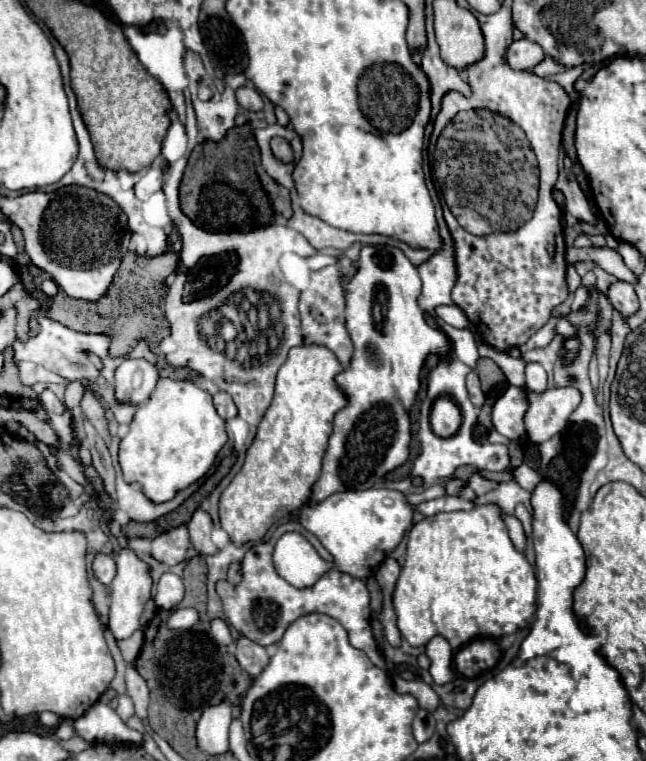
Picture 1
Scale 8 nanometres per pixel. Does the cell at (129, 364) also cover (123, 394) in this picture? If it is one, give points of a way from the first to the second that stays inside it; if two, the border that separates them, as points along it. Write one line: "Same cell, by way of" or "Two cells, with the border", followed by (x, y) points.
Same cell, by way of (126, 379)

